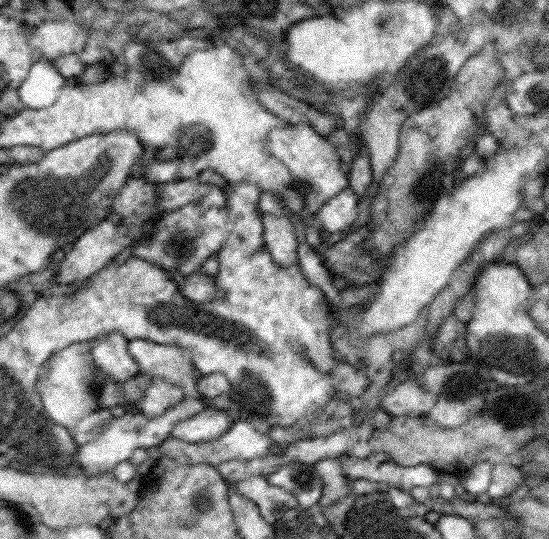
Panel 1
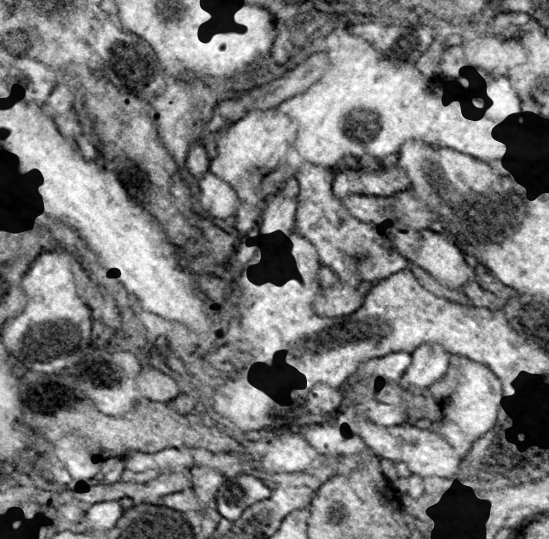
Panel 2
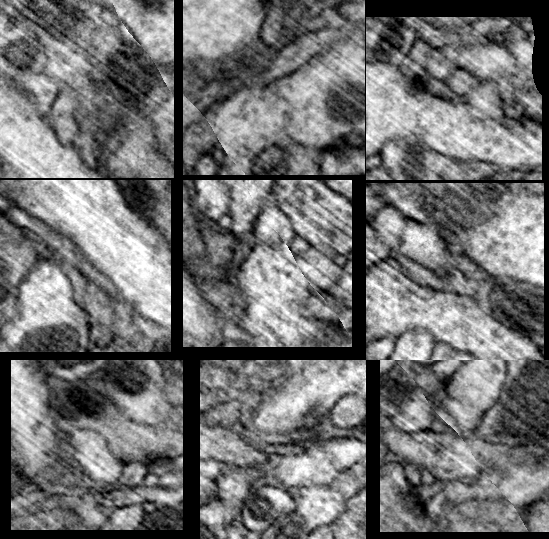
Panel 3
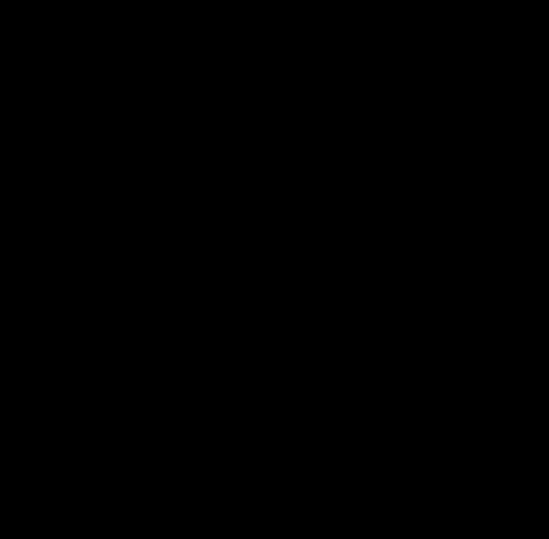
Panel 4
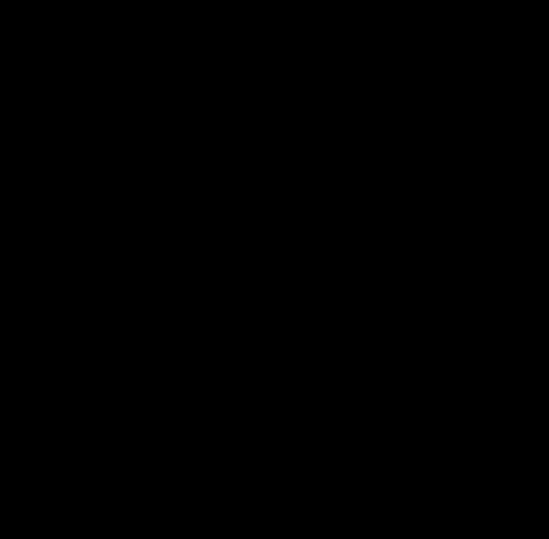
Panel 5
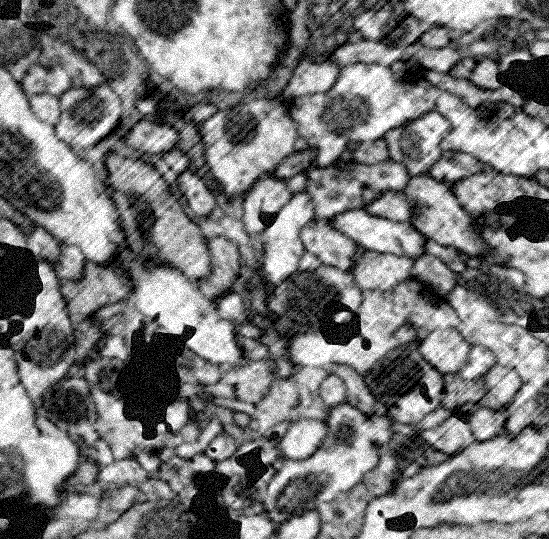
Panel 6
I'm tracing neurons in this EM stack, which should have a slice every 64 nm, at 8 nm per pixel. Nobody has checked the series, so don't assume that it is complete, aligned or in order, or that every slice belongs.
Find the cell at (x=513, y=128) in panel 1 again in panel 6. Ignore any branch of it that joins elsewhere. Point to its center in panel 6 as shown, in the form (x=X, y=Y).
(x=58, y=81)

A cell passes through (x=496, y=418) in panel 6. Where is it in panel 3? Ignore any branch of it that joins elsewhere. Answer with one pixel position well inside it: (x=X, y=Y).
(x=468, y=419)

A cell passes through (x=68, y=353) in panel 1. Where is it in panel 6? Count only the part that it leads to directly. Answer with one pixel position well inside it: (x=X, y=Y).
(x=502, y=382)

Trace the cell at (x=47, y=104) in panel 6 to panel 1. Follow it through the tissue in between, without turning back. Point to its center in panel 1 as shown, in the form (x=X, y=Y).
(x=485, y=147)

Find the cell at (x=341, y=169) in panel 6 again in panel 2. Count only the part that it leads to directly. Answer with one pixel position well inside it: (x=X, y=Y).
(x=350, y=181)

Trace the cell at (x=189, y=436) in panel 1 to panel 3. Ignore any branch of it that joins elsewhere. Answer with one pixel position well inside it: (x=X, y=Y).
(x=345, y=453)

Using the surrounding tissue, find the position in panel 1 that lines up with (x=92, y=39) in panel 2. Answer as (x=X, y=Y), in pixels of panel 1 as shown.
(x=465, y=53)

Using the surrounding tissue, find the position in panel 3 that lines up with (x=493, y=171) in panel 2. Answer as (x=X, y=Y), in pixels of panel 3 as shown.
(x=476, y=174)

